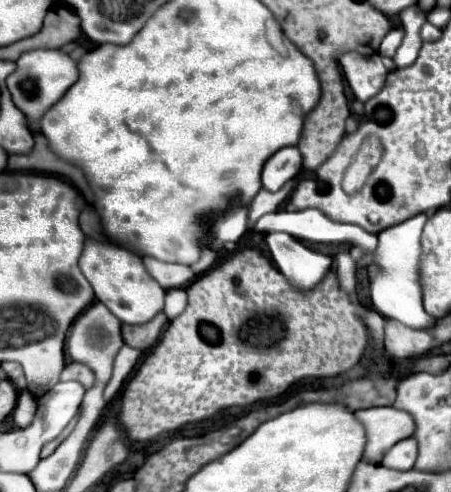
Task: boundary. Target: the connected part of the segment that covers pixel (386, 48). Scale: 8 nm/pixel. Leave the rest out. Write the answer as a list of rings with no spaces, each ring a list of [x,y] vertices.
[[[392,28],[392,30],[384,36],[378,52],[380,52],[382,56],[394,56],[394,52],[396,52],[396,48],[400,46],[402,38],[404,38],[404,28]]]

